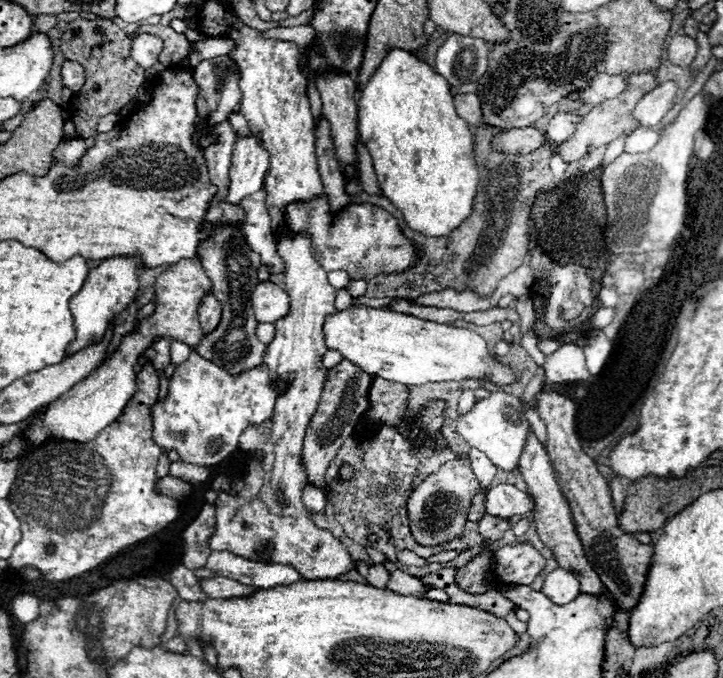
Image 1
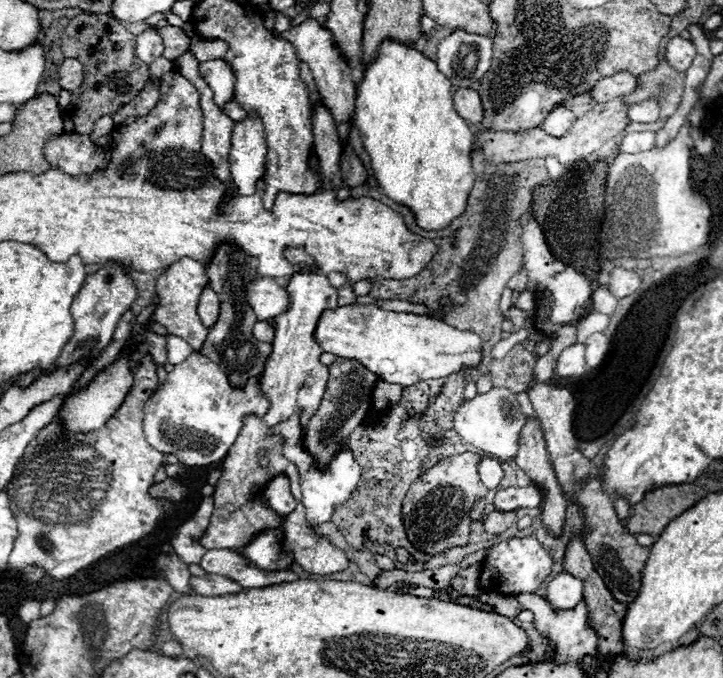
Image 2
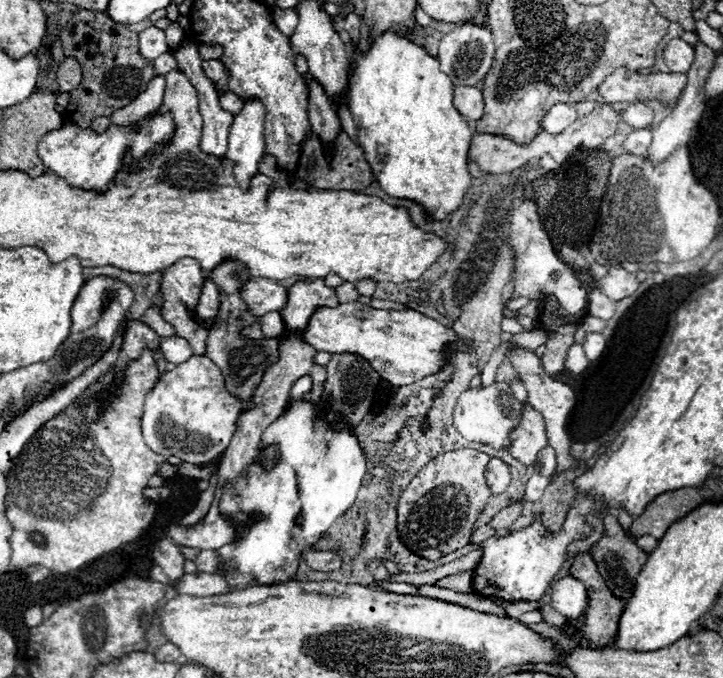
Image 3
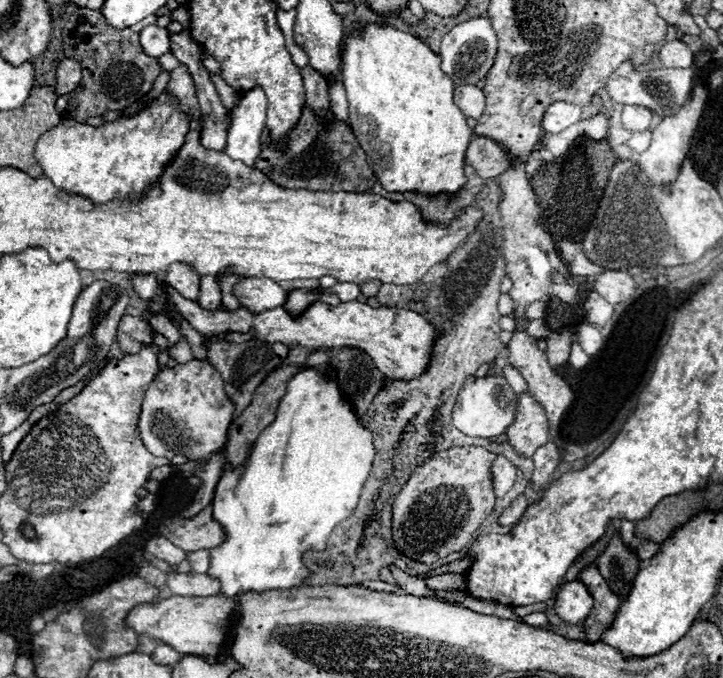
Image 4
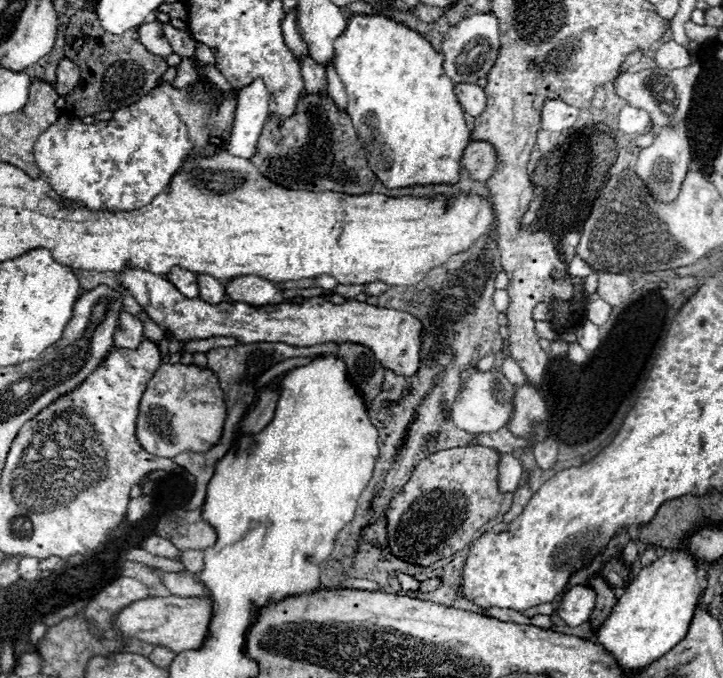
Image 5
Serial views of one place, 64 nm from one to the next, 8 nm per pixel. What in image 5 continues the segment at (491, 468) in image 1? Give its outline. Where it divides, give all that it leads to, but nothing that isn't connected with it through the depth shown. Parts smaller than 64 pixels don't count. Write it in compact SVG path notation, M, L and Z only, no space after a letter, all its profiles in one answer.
M502 454L500 456L500 464L498 464L498 472L500 472L500 478L498 478L498 486L502 492L512 492L522 474L524 474L524 468L520 464L518 458L514 458L512 454Z

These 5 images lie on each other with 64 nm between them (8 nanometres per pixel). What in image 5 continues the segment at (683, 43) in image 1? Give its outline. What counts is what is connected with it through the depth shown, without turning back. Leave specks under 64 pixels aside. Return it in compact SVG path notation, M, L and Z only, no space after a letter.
M674 40L672 42L666 42L662 44L656 54L654 54L654 60L656 60L656 66L662 68L662 70L676 70L676 68L686 68L690 66L692 58L688 54L686 48L682 48L680 44L676 44Z

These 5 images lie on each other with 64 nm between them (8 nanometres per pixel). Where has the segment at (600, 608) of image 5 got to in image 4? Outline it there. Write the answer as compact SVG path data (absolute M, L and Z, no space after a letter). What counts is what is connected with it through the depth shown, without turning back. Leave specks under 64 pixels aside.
M596 566L584 568L580 580L586 584L590 594L594 594L594 608L584 620L584 632L588 642L598 642L600 634L612 624L616 610L620 606L620 598L608 588L606 580L600 576Z

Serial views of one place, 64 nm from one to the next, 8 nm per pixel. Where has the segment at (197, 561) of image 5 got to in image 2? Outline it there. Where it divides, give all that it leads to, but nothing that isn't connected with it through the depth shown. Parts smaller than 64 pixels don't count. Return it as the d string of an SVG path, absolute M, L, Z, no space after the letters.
M208 550L200 566L204 568L206 574L220 574L236 580L242 588L262 588L270 584L280 584L280 582L292 582L298 576L292 570L286 572L262 572L256 568L250 568L246 560L230 550Z

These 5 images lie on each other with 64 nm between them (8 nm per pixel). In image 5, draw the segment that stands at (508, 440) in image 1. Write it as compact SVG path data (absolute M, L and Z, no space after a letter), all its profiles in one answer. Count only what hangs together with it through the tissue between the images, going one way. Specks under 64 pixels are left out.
M466 368L460 378L460 392L452 406L450 418L458 428L470 434L494 432L506 426L508 420L512 418L512 410L514 410L512 400L514 400L514 386L506 380L506 376L500 370L480 372L478 368Z

